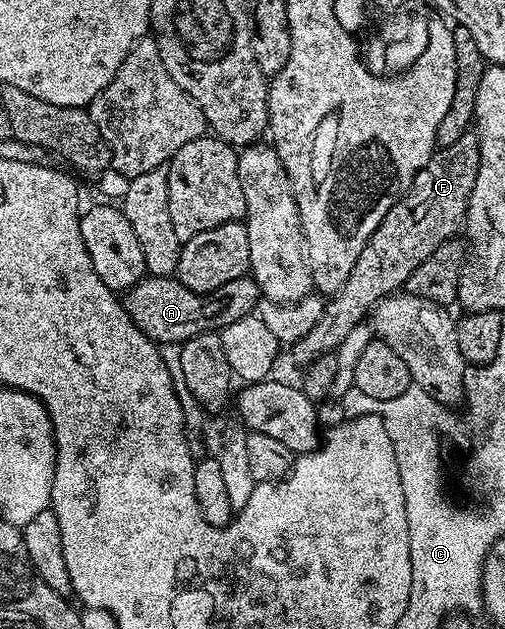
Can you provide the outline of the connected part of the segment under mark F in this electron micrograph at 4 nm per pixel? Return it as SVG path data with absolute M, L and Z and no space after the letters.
M472 129L462 133L454 145L432 152L430 161L426 161L424 168L414 177L408 192L392 206L386 217L382 217L382 225L378 225L370 241L366 241L366 249L362 249L354 269L350 269L346 285L325 302L322 317L308 328L306 337L291 344L290 351L301 359L301 364L307 365L320 355L335 353L342 341L346 341L350 329L363 322L376 304L397 294L410 273L414 273L414 269L418 269L418 265L422 265L442 241L455 239L461 234L468 217L470 193L474 181L478 181L479 160L478 137Z

